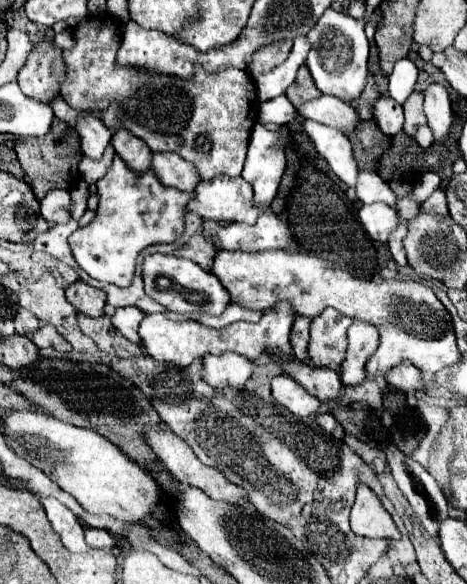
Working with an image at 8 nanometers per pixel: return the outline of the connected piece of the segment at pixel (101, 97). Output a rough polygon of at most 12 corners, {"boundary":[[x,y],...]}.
{"boundary":[[122,23],[72,29],[60,95],[116,105],[152,151],[200,179],[242,173],[256,87],[118,65]]}

